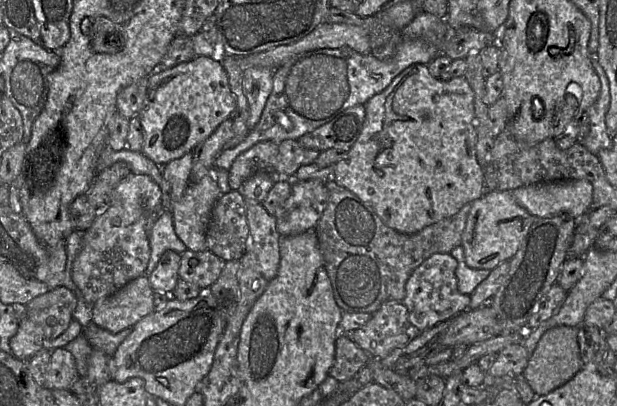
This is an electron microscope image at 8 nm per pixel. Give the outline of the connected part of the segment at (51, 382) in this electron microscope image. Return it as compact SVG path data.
M65 348L51 351L51 359L45 376L45 387L49 390L70 390L80 375L73 355Z

